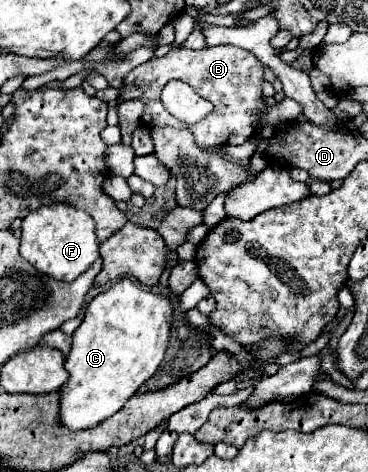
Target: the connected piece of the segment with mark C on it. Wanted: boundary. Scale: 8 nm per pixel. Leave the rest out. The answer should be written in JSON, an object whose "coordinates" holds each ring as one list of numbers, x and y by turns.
{"coordinates":[[125,278,115,286,111,286,109,290,97,294,85,312,83,324,73,334,71,352,65,360,65,370,69,372,69,380,59,390,61,394,59,422,69,430,85,430,85,428,95,428,105,418,113,416,139,390,139,386,159,368,163,354,167,350,171,320,173,320,171,302,165,296,145,290,135,280]]}

